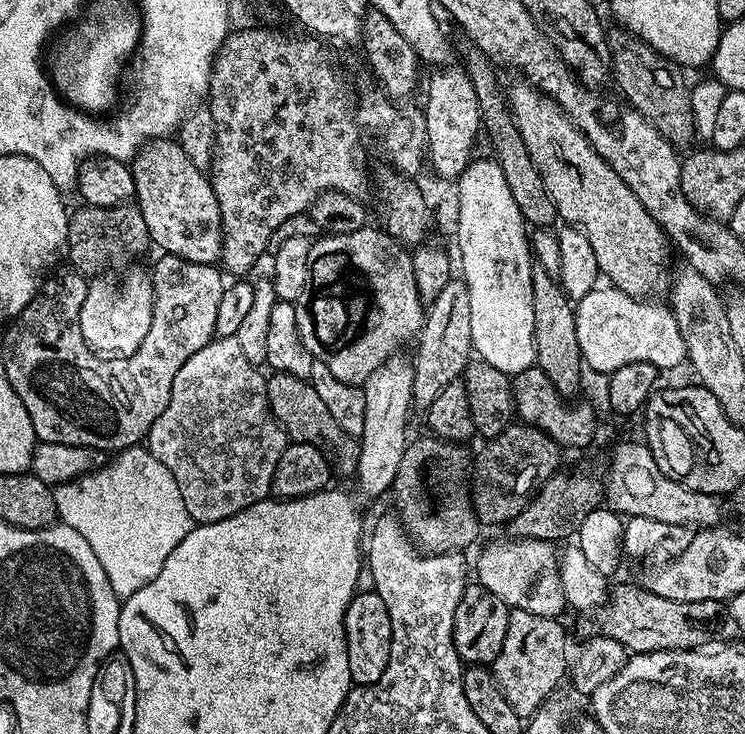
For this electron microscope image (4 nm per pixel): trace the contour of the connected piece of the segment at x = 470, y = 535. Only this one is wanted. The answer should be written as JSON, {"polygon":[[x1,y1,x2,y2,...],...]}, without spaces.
{"polygon":[[425,434,409,439,402,454,402,462,398,462,398,474,394,478,390,489,390,496,396,499,395,511,400,523,407,530,409,536,425,553,439,554,441,552,463,553,480,536,482,525,476,516,472,505,470,491,470,473,474,463,473,457,468,456,464,444,455,444,453,440,444,440,440,436]]}

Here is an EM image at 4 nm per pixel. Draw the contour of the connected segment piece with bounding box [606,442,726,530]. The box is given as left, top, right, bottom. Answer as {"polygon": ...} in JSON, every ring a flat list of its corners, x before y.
{"polygon":[[647,443,620,444,612,452,612,461,608,464,608,480,606,476,606,504,607,507,627,518,654,518,654,522,666,522,683,529,703,530,717,527,724,516,724,496,711,496,690,490,662,474,658,470,658,462,654,462,654,454,648,449]]}

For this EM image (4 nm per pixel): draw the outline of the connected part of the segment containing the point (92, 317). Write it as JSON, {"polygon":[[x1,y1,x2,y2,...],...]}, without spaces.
{"polygon":[[132,266,120,281,115,284,108,278,96,278,86,290,86,302,80,311,82,338,89,348,108,358,129,356,147,340,152,317,152,277,140,266]]}

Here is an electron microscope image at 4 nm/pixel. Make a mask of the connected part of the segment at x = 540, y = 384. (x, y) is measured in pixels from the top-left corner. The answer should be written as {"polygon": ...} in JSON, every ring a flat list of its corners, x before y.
{"polygon":[[537,366,522,370,514,377,512,397,516,403,516,416,523,423,534,426,550,438,554,438,554,442,559,444,561,449,584,448,596,436,598,417,596,411,592,409,591,403,569,403,555,388,554,383,550,382,550,378,545,372]]}

